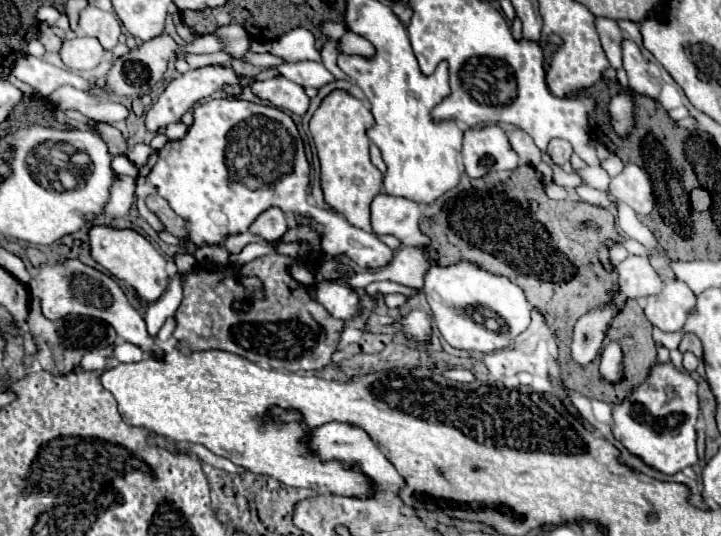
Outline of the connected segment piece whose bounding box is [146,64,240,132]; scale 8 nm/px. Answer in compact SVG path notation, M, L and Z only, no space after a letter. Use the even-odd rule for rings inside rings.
M208 64L202 68L194 68L188 70L184 74L180 74L178 78L174 78L166 90L160 94L160 98L152 104L152 108L146 112L146 126L150 132L156 132L160 128L166 128L170 122L180 122L180 116L190 110L196 102L212 96L216 90L226 88L226 86L240 86L240 76L230 68L230 66L222 66L222 64Z

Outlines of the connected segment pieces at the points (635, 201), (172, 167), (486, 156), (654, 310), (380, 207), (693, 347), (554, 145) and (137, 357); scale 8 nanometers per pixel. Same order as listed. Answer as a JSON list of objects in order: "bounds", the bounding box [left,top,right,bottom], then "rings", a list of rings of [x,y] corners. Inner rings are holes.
[{"bounds":[610,164,656,214],"rings":[[[626,164],[624,170],[612,178],[610,192],[620,202],[632,206],[638,214],[648,214],[656,205],[652,181],[646,170],[636,164]]]},{"bounds":[136,96,392,270],"rings":[[[226,96],[200,104],[198,108],[194,108],[192,114],[194,114],[194,122],[188,128],[186,136],[182,140],[166,142],[164,148],[154,152],[138,172],[136,200],[138,200],[138,212],[146,222],[148,222],[146,196],[160,194],[164,200],[168,200],[170,208],[186,220],[188,238],[196,246],[204,246],[204,244],[220,244],[228,234],[248,230],[248,226],[260,216],[260,212],[264,212],[270,206],[278,206],[284,212],[294,212],[296,216],[314,218],[322,232],[322,250],[330,256],[348,256],[360,268],[366,270],[378,270],[390,262],[392,250],[386,244],[382,244],[374,234],[368,234],[352,226],[342,214],[320,210],[318,206],[308,202],[306,188],[308,188],[310,166],[306,160],[306,152],[298,128],[284,110],[240,100],[236,96]]]},{"bounds":[462,124,520,178],"rings":[[[498,124],[468,128],[464,132],[462,158],[470,178],[480,178],[490,170],[514,170],[520,164],[506,132]]]},{"bounds":[644,280,696,332],"rings":[[[670,280],[662,288],[662,292],[648,296],[644,314],[664,332],[676,332],[684,326],[688,312],[694,308],[696,296],[682,280]]]},{"bounds":[372,190,428,248],"rings":[[[382,190],[372,202],[372,228],[378,234],[396,236],[406,246],[424,248],[428,238],[418,230],[418,212],[418,202],[402,196],[390,196]]]},{"bounds":[680,334,704,360],"rings":[[[686,334],[686,336],[682,338],[682,342],[680,342],[680,352],[692,352],[698,360],[702,360],[702,356],[704,356],[704,350],[702,350],[700,340],[698,340],[696,336],[692,336],[692,334]]]},{"bounds":[546,140,572,164],"rings":[[[552,140],[548,144],[546,152],[552,156],[552,160],[556,164],[564,164],[572,156],[572,144],[568,144],[566,140]]]},{"bounds":[114,344,146,362],"rings":[[[118,344],[114,348],[114,358],[118,362],[140,362],[140,360],[144,360],[144,356],[146,356],[146,352],[136,344]]]}]

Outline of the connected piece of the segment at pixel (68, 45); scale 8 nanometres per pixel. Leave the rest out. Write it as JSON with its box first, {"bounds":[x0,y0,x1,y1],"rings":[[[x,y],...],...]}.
{"bounds":[58,36,106,70],"rings":[[[88,36],[66,40],[58,54],[70,70],[92,70],[106,58],[106,50],[102,48],[102,44],[96,38]]]}

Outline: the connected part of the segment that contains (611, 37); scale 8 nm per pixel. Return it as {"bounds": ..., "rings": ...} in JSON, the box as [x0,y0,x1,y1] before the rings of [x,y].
{"bounds":[594,18,624,68],"rings":[[[596,18],[594,22],[596,26],[596,32],[600,36],[600,42],[602,42],[602,48],[606,52],[606,58],[610,60],[612,68],[620,68],[622,66],[622,56],[620,56],[620,40],[624,38],[622,30],[618,28],[616,20],[612,18]]]}

